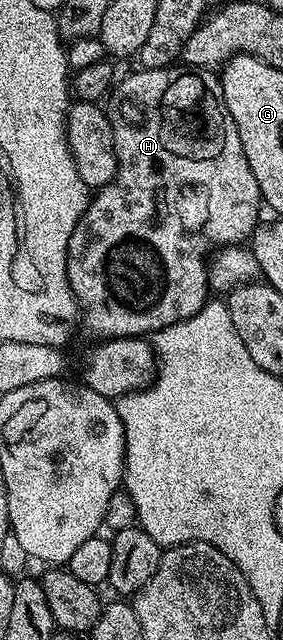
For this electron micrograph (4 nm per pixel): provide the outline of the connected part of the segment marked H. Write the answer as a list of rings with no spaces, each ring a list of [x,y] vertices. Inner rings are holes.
[[[173,65],[158,69],[136,69],[133,75],[122,79],[113,86],[110,98],[106,103],[108,120],[114,133],[116,175],[112,178],[111,183],[99,188],[89,198],[88,207],[82,213],[82,217],[70,237],[70,245],[66,253],[66,273],[70,281],[70,289],[76,295],[78,311],[82,316],[82,327],[85,327],[90,334],[97,335],[95,338],[100,341],[148,337],[164,327],[194,317],[194,313],[198,313],[204,308],[204,304],[210,298],[208,283],[210,256],[219,248],[243,244],[256,230],[262,219],[260,216],[262,200],[258,181],[254,181],[254,173],[250,173],[246,153],[242,153],[242,141],[238,137],[234,117],[230,117],[230,109],[226,109],[220,75],[212,69]]]

